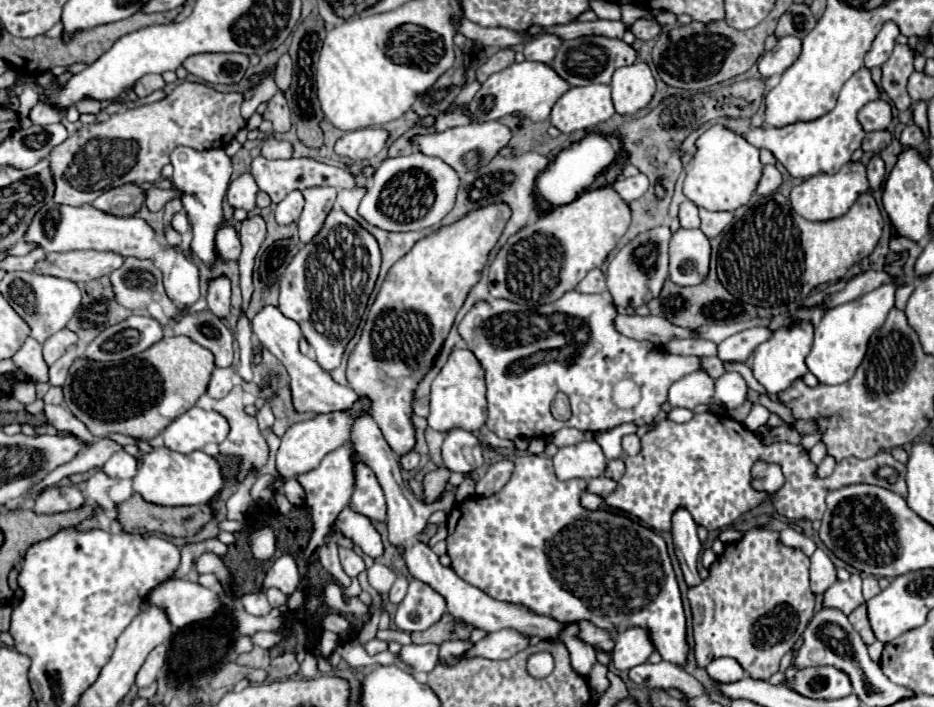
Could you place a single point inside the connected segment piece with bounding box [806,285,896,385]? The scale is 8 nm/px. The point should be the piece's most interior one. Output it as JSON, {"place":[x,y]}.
{"place":[841,340]}

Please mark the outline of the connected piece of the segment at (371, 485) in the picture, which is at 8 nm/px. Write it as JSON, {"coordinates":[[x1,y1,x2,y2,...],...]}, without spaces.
{"coordinates":[[356,457,356,489,350,499,350,507,368,519,376,519,380,523,386,521,386,503,382,487,376,481,372,469]]}

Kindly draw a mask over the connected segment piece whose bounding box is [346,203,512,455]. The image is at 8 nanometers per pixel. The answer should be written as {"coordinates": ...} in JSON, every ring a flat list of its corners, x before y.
{"coordinates":[[492,203,470,211,462,219,452,225,440,227,432,235,420,239,402,259,394,263,388,271,382,289,370,307,368,321,364,325,362,337,348,357,348,383,358,395,368,395,372,399,372,417,384,433,386,443,392,447,396,455,404,455,414,447,414,427,410,421,412,415,412,397,416,383,426,375,432,367,434,357,438,355,448,331,454,325,458,309,464,305,468,291,478,283,482,269,488,261,488,253,498,243,512,211,506,203]]}

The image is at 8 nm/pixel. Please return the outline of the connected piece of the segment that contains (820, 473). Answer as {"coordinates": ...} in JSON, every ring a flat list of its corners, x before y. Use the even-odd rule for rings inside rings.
{"coordinates":[[827,455,821,464,817,467,817,476,820,478,828,477,832,474,834,471,834,468,836,466,836,461,833,457]]}

